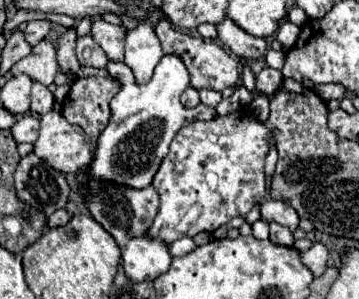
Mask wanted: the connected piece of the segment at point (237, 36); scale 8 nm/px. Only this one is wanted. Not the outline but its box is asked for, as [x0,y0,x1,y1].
[217,16,267,58]

